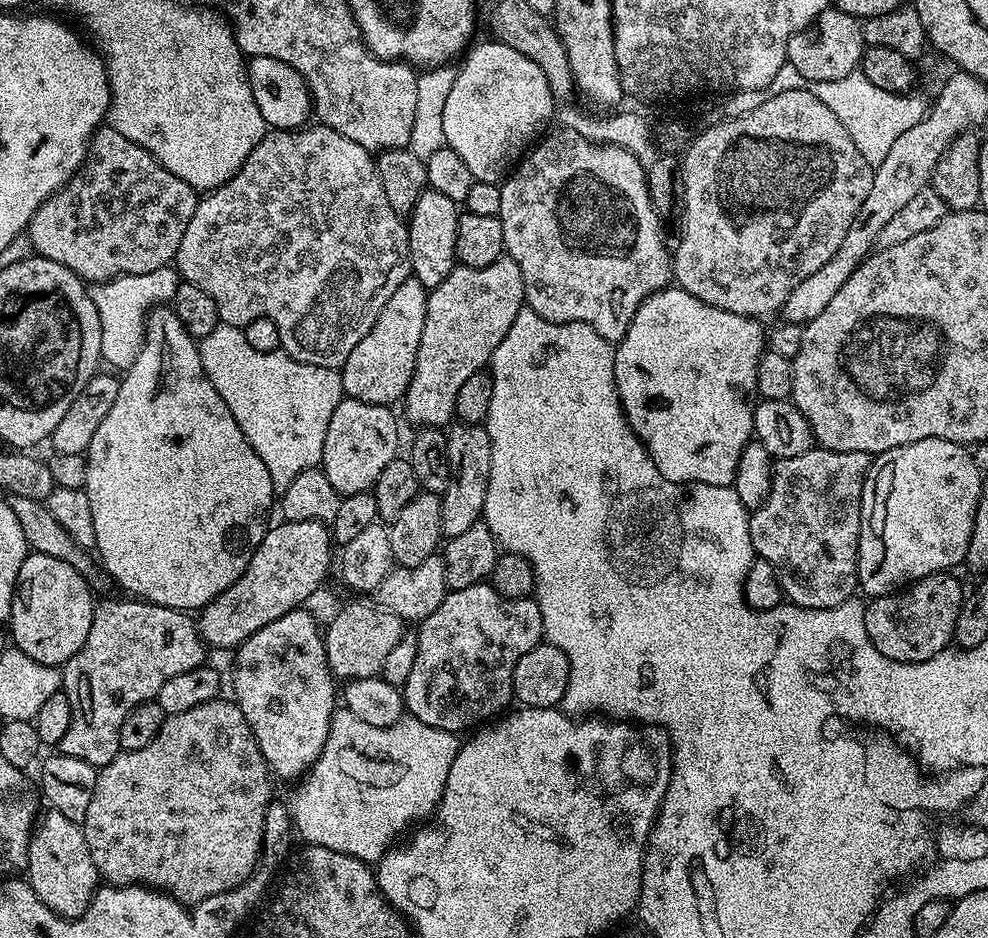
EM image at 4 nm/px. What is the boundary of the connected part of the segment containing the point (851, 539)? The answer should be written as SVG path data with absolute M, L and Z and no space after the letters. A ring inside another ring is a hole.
M819 446L812 447L806 454L798 454L798 458L782 458L773 463L770 498L766 498L763 508L755 509L748 517L750 542L753 553L759 559L770 562L770 566L774 566L774 570L778 574L781 593L786 597L787 603L797 604L803 608L833 608L842 602L853 599L858 588L856 563L858 562L858 538L860 537L860 499L864 489L864 480L868 477L869 467L870 456L867 452L839 452Z

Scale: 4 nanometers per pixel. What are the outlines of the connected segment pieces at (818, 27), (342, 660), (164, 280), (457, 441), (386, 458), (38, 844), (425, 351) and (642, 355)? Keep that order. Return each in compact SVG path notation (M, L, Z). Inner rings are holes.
M829 6L822 14L818 14L812 24L808 24L801 32L788 39L786 62L794 66L794 70L798 70L798 74L802 74L802 78L806 78L813 85L818 82L844 82L851 77L848 75L852 71L855 73L859 69L860 62L864 59L865 47L863 23L835 6Z
M348 604L323 629L324 653L328 659L328 670L341 681L379 676L382 661L401 637L406 634L405 621L390 609L369 604Z
M173 265L159 267L148 274L120 275L87 287L101 323L102 350L100 355L109 369L126 370L134 362L144 344L147 314L157 302L170 302L180 283L179 272Z
M456 422L447 429L446 435L448 437L446 454L448 455L450 478L446 490L440 496L440 505L442 506L442 533L445 537L451 538L465 533L466 530L481 523L486 502L486 490L490 482L492 439L483 423Z
M351 398L341 400L338 410L334 410L334 415L330 417L330 426L326 426L326 442L322 446L322 458L319 467L323 468L326 478L330 478L330 486L334 486L334 490L338 490L341 496L349 496L359 492L372 492L378 482L378 474L382 474L382 470L386 470L386 466L390 466L390 462L397 459L399 452L396 451L400 448L400 428L396 425L396 416L392 411L393 409L386 404L367 404Z
M45 811L32 829L28 847L28 867L26 879L31 884L34 894L50 911L65 920L76 920L90 906L92 895L98 887L98 877L94 858L86 846L84 829L79 824L70 822L66 814Z
M507 254L490 266L457 266L446 282L429 291L422 342L418 342L414 374L402 401L405 414L420 424L416 426L444 426L455 417L458 390L466 378L491 361L498 342L506 338L506 330L514 326L514 318L525 304L522 270Z
M678 286L663 288L661 292L652 292L638 306L630 326L624 337L615 345L614 378L618 390L618 398L624 407L624 417L632 427L632 433L640 439L640 443L648 452L648 457L658 466L658 470L670 482L675 484L709 484L710 486L731 486L738 470L738 458L742 458L742 450L749 440L753 439L752 410L753 405L748 404L744 397L744 388L755 389L756 371L760 357L766 351L766 328L763 328L759 319L742 314L730 314L726 310L718 310L682 290Z

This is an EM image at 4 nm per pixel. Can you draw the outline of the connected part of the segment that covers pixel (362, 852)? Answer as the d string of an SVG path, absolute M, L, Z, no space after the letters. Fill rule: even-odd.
M337 707L332 713L322 754L318 754L300 782L304 784L295 785L296 793L290 799L292 822L299 839L301 836L304 844L336 850L338 854L350 854L369 866L375 865L411 820L423 821L433 815L444 797L446 778L460 745L457 733L426 726L426 722L418 722L407 714L389 728L379 728L370 726L370 722L362 722L362 718L354 718L347 708Z

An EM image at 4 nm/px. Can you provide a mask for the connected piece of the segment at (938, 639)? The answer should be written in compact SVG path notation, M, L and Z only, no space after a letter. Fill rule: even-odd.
M951 571L935 572L926 578L917 580L915 584L905 587L903 590L889 592L886 596L877 596L869 599L864 604L864 621L866 622L866 634L870 642L886 658L894 662L922 662L934 658L942 651L945 651L953 643L954 622L958 622L960 608L964 604L966 588L963 588L955 580Z

